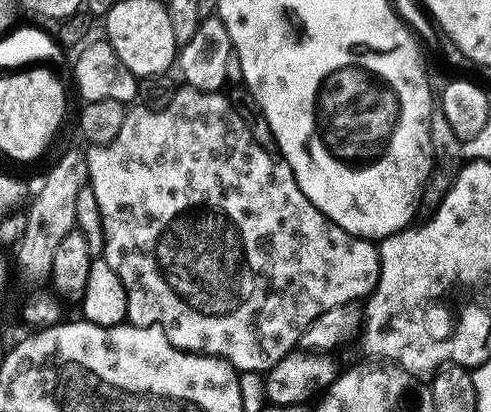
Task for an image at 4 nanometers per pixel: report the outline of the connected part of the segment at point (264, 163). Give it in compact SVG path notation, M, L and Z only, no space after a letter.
M184 85L177 90L174 101L170 101L170 105L166 105L165 107L153 109L143 105L129 106L122 121L122 129L119 131L118 137L114 137L114 141L108 143L106 147L89 146L86 151L86 158L88 160L88 183L94 189L94 197L98 197L98 209L102 213L102 229L104 230L104 254L102 257L108 262L110 269L114 269L114 273L118 273L118 277L126 289L126 297L128 298L127 322L133 327L160 327L162 333L166 333L168 340L178 349L194 351L202 355L212 355L216 359L223 359L225 363L229 363L229 365L235 367L237 372L240 373L245 371L267 373L271 367L278 365L278 361L282 361L282 357L286 357L297 350L299 343L296 342L299 339L301 342L305 338L308 326L318 317L322 317L322 313L326 313L338 305L346 305L347 303L356 303L363 300L365 297L371 295L372 290L376 287L376 282L380 276L379 246L373 240L360 239L356 235L346 233L346 229L334 225L334 221L330 221L321 213L308 200L306 193L302 193L302 189L298 189L298 181L294 177L290 165L273 154L269 148L258 145L258 141L254 141L254 137L250 133L246 121L242 121L242 117L234 109L234 105L230 105L227 94L220 91L199 91L193 87Z

